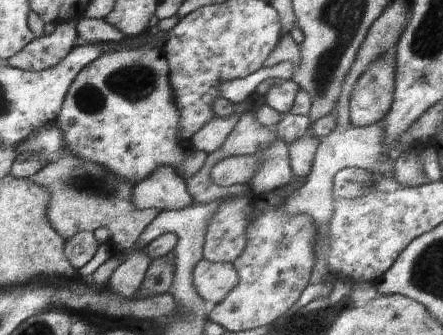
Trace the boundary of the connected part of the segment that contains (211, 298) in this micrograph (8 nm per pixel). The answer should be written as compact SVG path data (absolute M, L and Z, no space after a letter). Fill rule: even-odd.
M201 259L192 272L192 283L206 304L219 304L238 283L233 263L212 263Z

